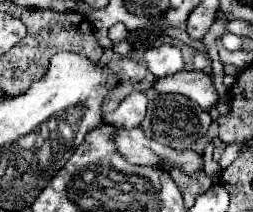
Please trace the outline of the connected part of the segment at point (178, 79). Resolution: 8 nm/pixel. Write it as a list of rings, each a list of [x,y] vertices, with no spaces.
[[[181,70],[179,74],[171,74],[167,78],[155,78],[153,90],[183,94],[203,106],[203,110],[209,110],[217,102],[217,92],[211,82],[211,76],[195,70]]]

